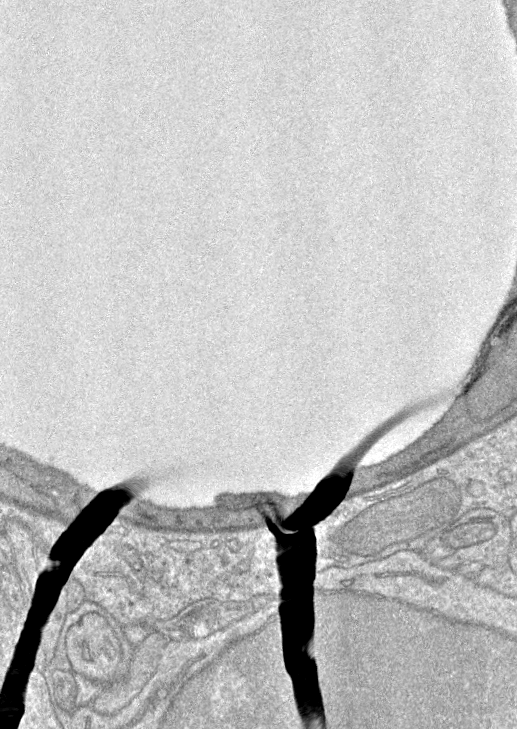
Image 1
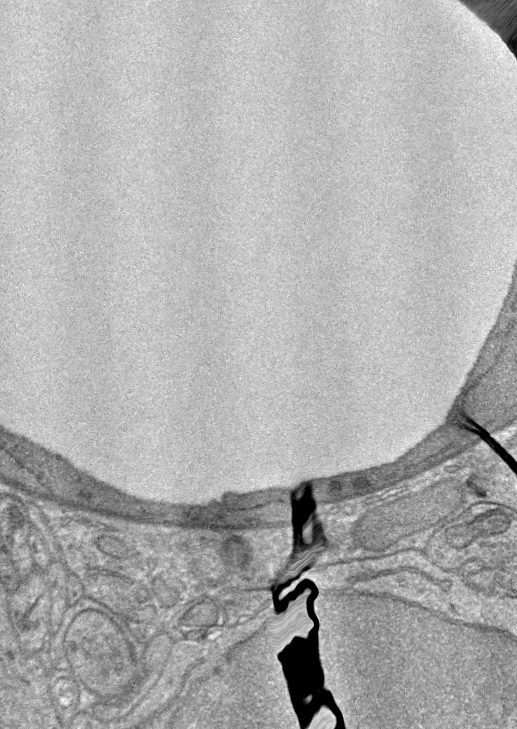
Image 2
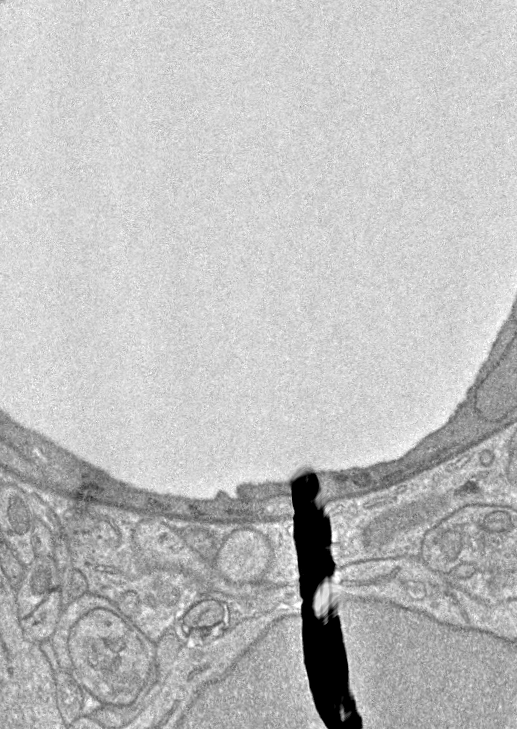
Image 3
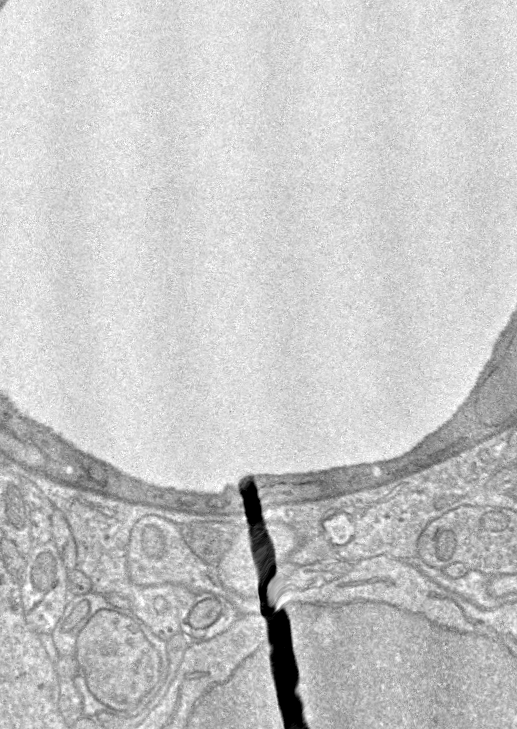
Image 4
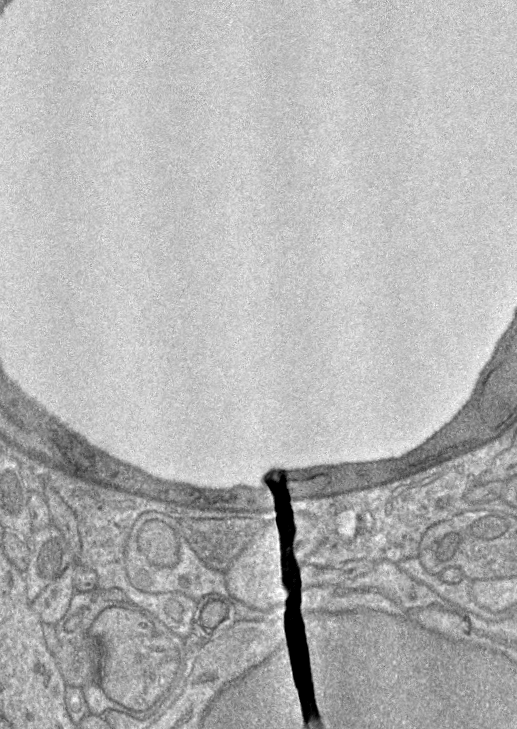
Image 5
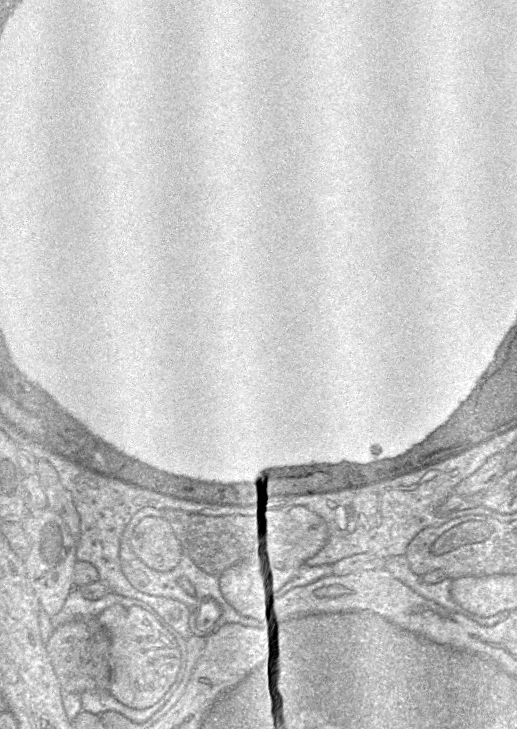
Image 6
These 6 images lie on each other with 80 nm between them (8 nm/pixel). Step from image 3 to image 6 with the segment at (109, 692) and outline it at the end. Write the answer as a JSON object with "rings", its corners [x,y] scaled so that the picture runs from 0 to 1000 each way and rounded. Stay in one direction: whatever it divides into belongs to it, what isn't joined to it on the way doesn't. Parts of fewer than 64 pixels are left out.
{"rings":[[[221,830],[190,846],[215,877],[211,949],[244,968],[280,973],[306,964],[338,938],[358,914],[360,877],[294,838]]]}

